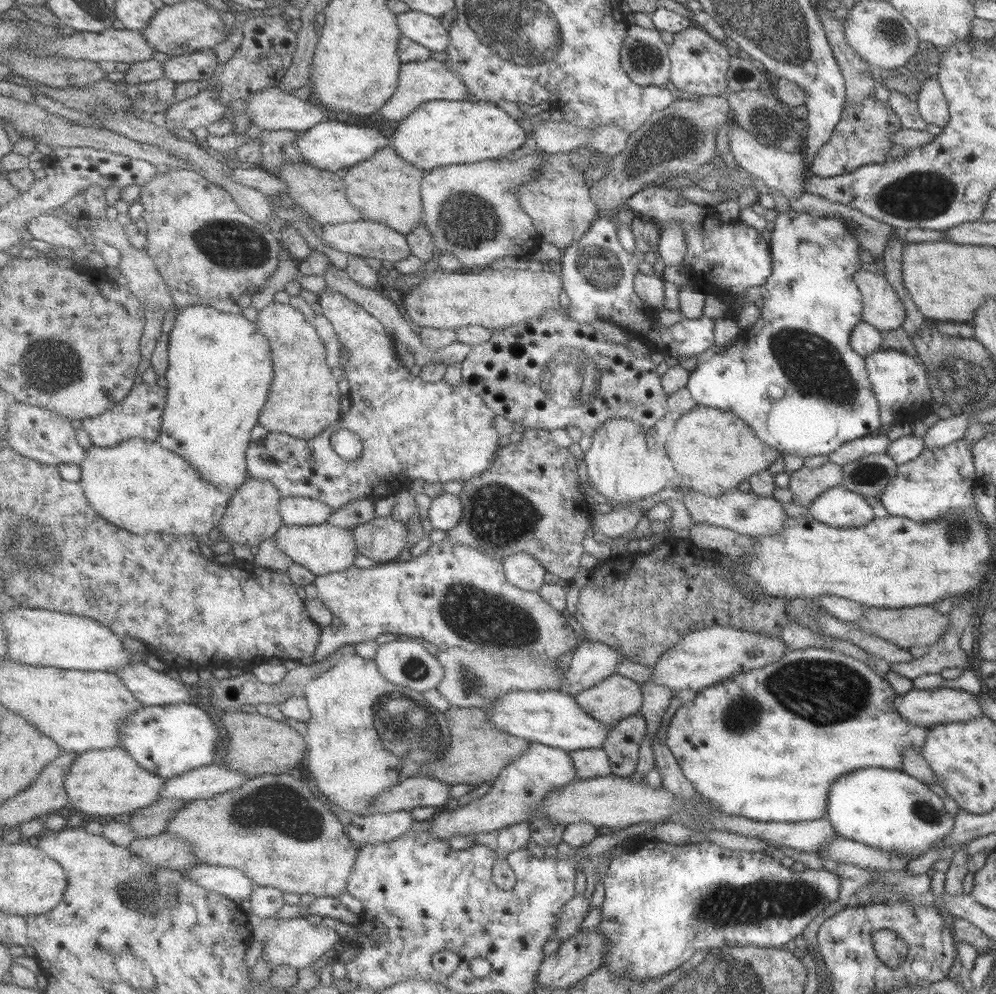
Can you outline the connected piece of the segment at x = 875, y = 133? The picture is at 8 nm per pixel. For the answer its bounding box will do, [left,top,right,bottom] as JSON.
[807,96,902,178]

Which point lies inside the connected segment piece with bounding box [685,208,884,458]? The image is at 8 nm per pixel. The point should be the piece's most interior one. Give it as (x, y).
(792, 379)

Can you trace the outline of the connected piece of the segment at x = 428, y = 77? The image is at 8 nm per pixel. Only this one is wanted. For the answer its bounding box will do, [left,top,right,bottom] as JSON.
[378,60,472,121]

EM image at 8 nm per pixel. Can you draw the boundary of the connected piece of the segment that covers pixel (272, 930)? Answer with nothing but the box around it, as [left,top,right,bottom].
[248,913,343,970]

